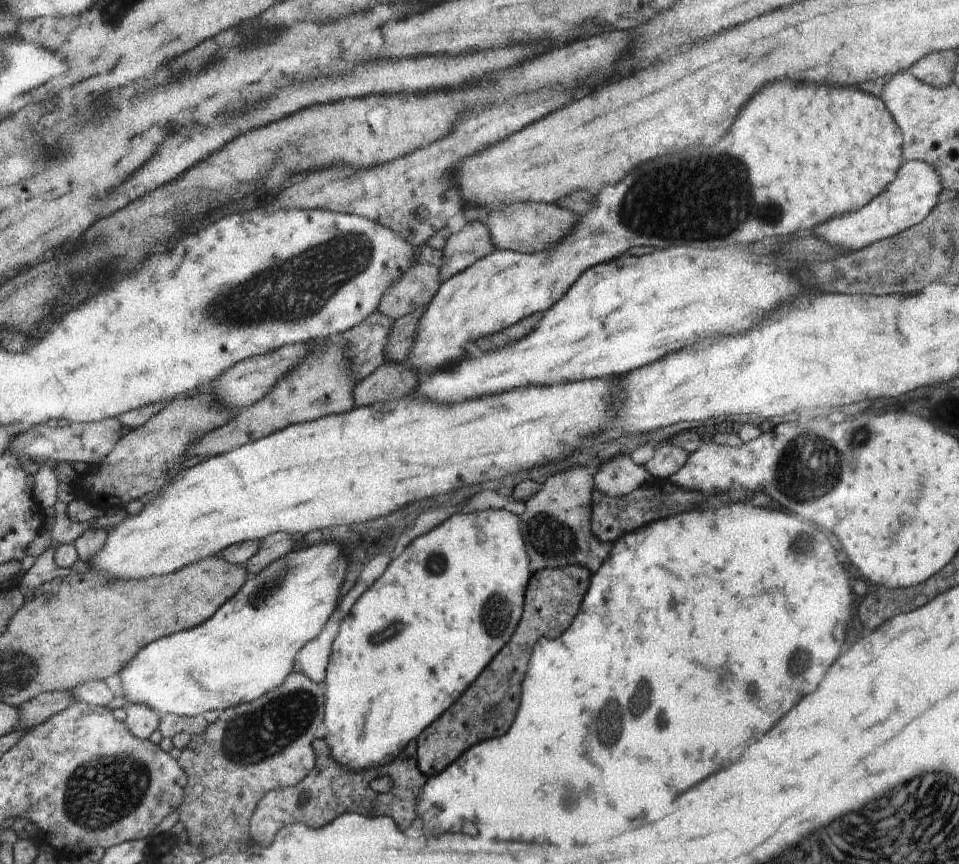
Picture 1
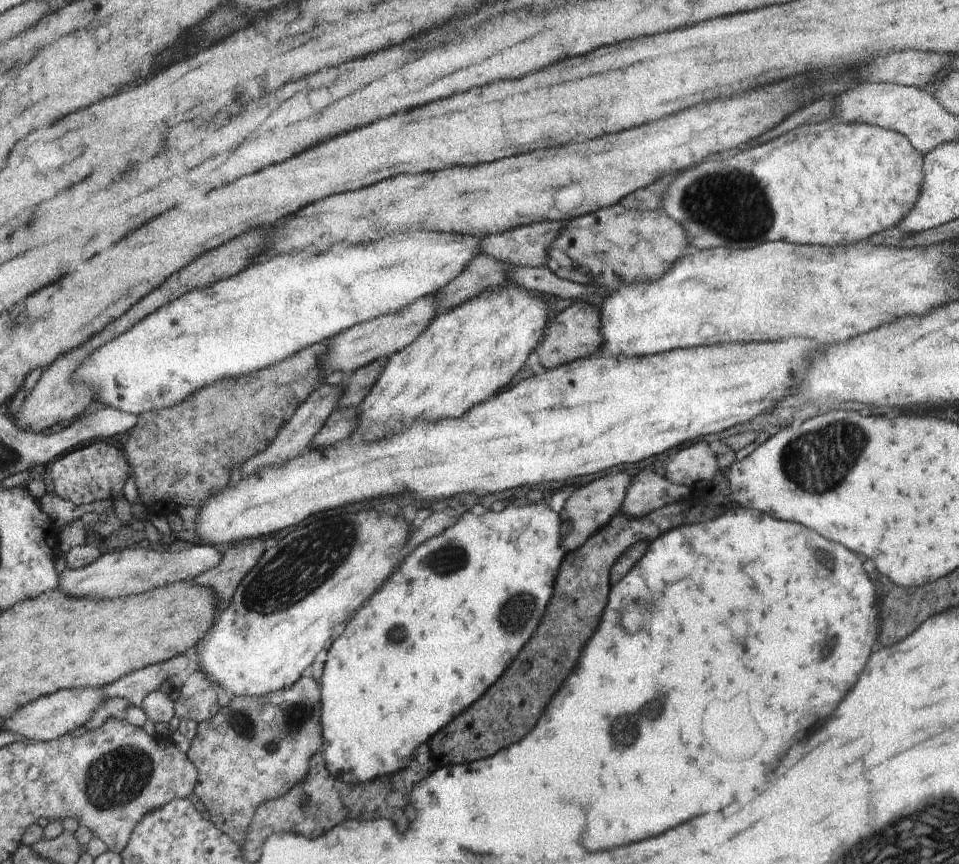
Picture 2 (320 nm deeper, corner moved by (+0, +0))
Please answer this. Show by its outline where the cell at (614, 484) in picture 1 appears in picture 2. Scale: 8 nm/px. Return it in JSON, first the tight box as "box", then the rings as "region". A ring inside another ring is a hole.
{"box":[620,469,693,517],"region":[[[645,469],[635,477],[620,512],[627,517],[643,517],[667,504],[688,500],[693,492],[687,486],[672,484],[654,470]]]}

